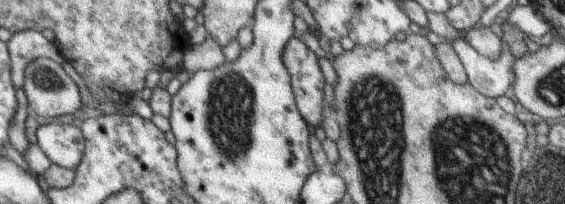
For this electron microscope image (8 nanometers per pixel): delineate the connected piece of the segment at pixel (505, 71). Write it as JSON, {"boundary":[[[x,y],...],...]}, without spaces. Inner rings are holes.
{"boundary":[[[455,39],[451,45],[465,69],[466,82],[479,94],[495,98],[507,92],[509,84],[514,81],[514,60],[507,44],[501,43],[497,60],[489,60],[477,54],[465,39]]]}

